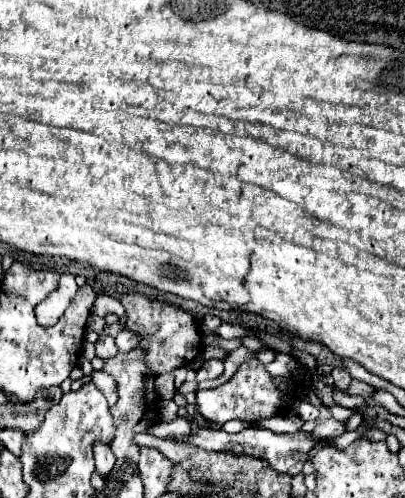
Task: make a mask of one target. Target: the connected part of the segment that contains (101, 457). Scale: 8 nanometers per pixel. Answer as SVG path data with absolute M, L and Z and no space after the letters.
M95 442L95 444L93 444L93 452L95 452L97 472L105 478L105 476L111 472L113 464L115 464L115 456L113 456L111 448L109 448L107 444L103 444L103 442Z

